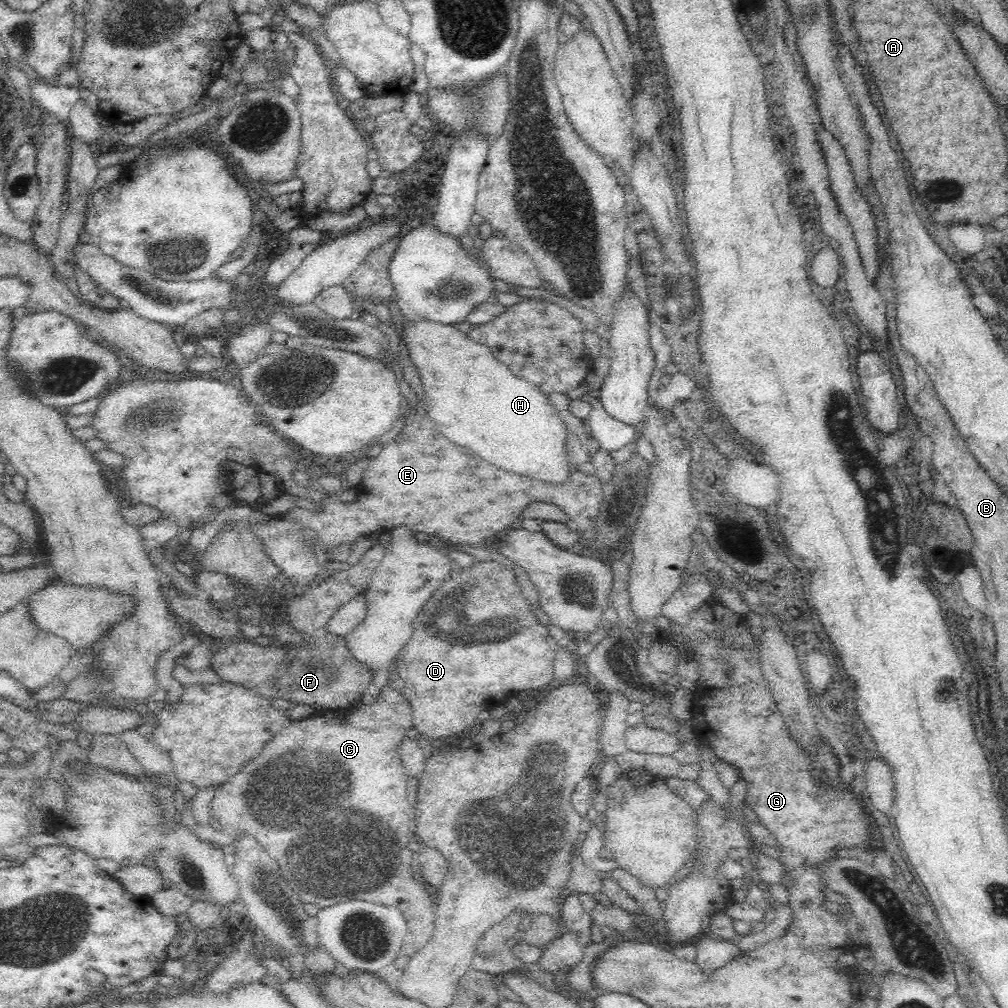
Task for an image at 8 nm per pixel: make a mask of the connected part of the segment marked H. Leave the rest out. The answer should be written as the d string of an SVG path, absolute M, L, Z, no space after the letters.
M426 319L408 321L401 335L409 348L408 358L414 362L423 384L422 396L426 397L428 418L433 420L442 436L474 450L482 460L506 472L550 484L563 485L569 481L569 470L573 466L567 455L567 426L547 395L531 382L514 376L508 366L492 356L490 348L472 341L466 333L451 325Z

